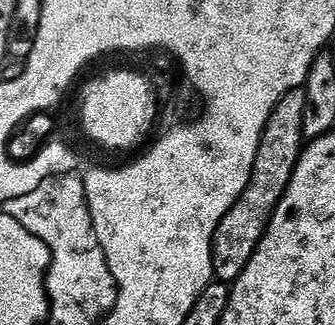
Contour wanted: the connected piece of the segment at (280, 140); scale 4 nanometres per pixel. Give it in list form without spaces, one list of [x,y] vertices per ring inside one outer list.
[[[299,88],[290,90],[280,104],[272,112],[272,116],[260,142],[260,152],[256,154],[256,164],[250,177],[248,188],[232,204],[228,216],[220,220],[220,228],[216,228],[214,237],[214,277],[219,282],[233,284],[242,275],[244,268],[252,260],[288,184],[292,180],[292,172],[296,172],[296,164],[304,149],[302,137],[302,117],[306,111],[306,92]]]

